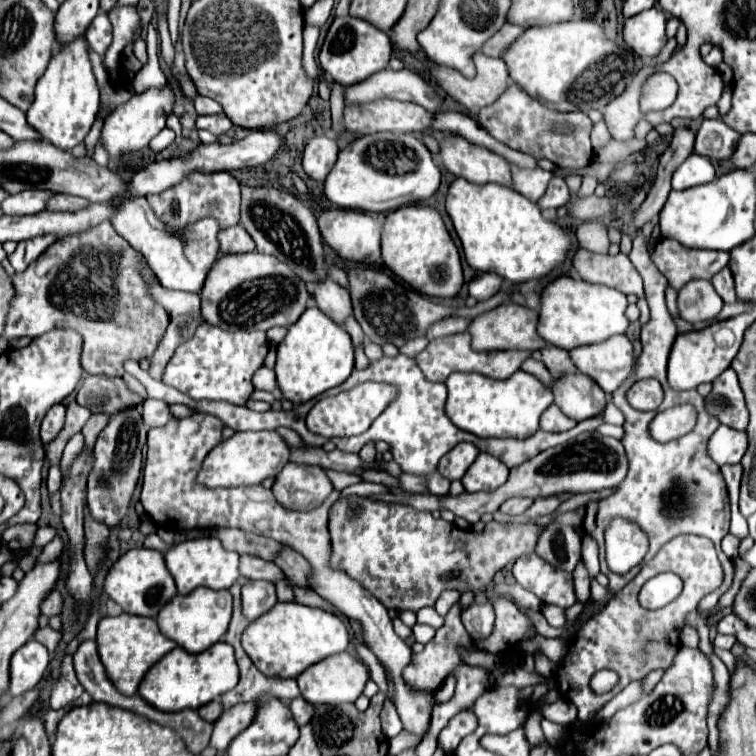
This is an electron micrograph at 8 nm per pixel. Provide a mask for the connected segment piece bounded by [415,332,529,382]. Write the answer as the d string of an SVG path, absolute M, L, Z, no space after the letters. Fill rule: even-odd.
M467 332L443 336L437 340L431 340L429 346L415 356L415 362L419 370L425 374L429 382L445 382L451 372L479 372L489 378L509 378L513 372L521 368L521 362L529 356L529 352L523 350L509 350L509 352L475 352L471 348L471 336Z

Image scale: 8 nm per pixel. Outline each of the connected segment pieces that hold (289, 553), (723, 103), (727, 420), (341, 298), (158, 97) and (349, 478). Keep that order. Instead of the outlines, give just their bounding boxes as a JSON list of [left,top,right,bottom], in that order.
[[273,544,309,586],[717,82,732,117],[705,368,749,432],[313,280,351,324],[101,86,173,158],[325,469,362,491]]

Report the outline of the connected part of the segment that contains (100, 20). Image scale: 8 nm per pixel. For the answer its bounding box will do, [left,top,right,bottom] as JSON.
[85,12,111,56]

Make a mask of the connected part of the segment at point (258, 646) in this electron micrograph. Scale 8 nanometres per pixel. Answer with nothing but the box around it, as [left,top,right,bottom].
[241,602,349,678]

